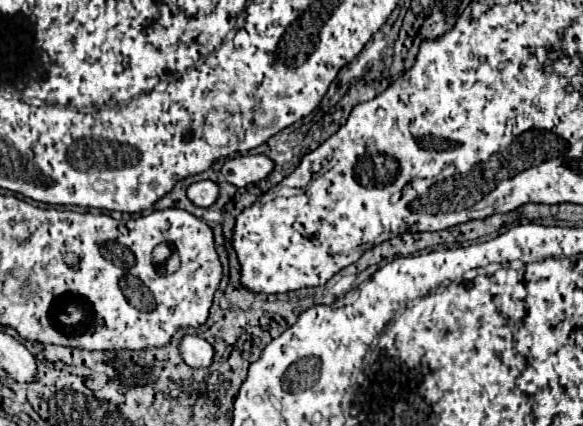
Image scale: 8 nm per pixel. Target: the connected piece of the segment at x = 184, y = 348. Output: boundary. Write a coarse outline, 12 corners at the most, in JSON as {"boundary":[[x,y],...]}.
{"boundary":[[197,334],[181,340],[181,356],[191,368],[207,368],[213,346]]}

